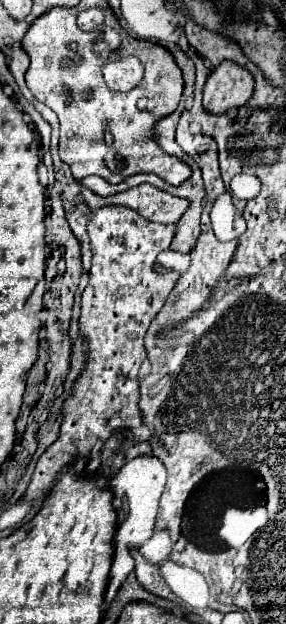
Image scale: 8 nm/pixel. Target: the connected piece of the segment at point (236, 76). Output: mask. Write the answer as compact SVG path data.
M223 61L209 77L203 89L203 107L213 115L225 115L229 109L243 107L253 95L251 73L231 61Z

